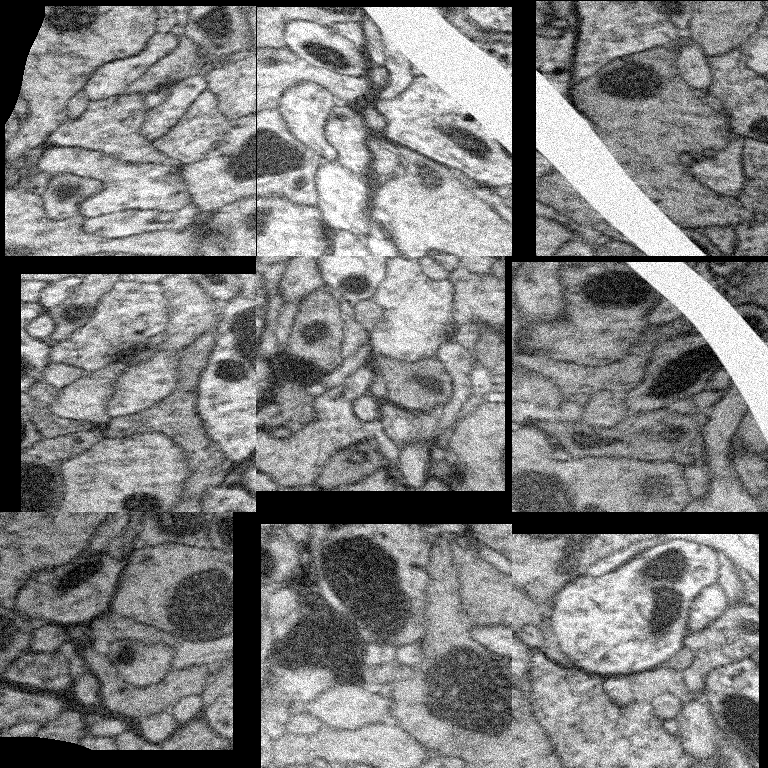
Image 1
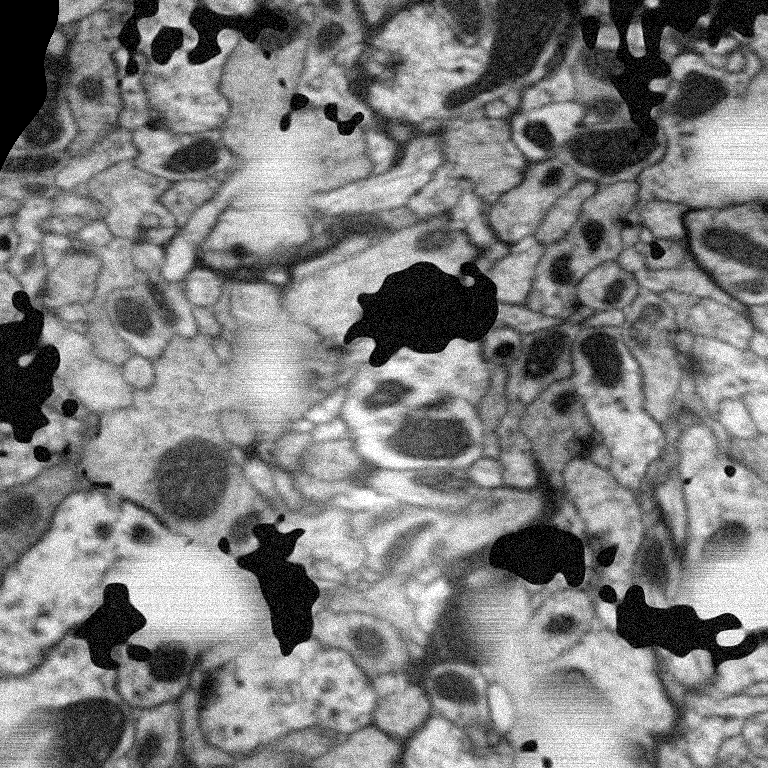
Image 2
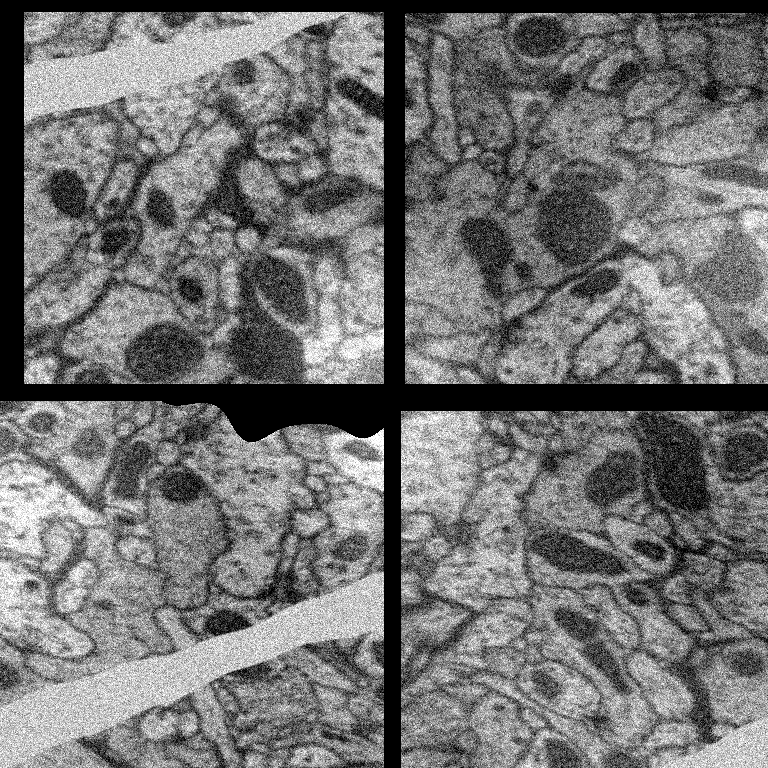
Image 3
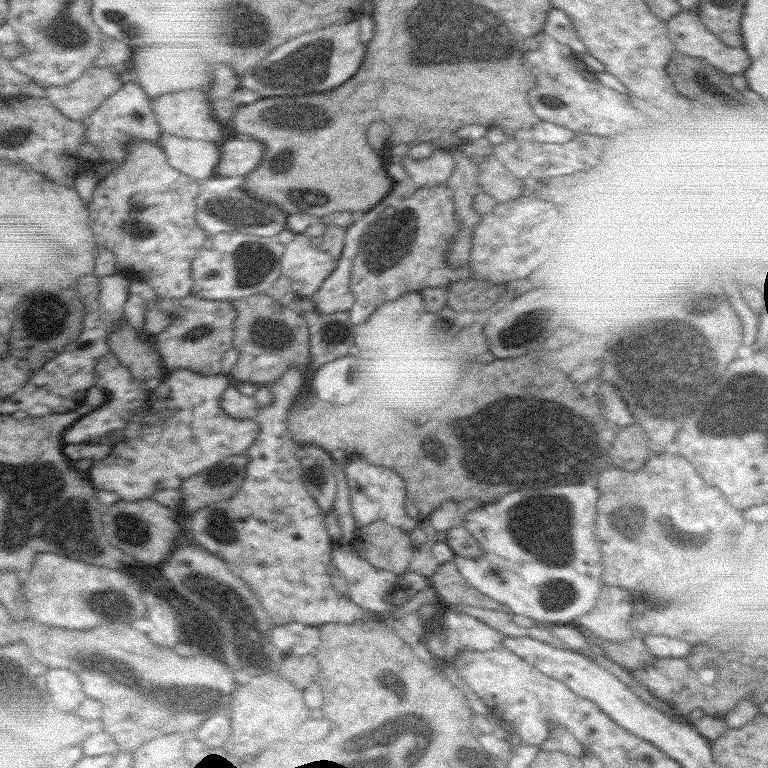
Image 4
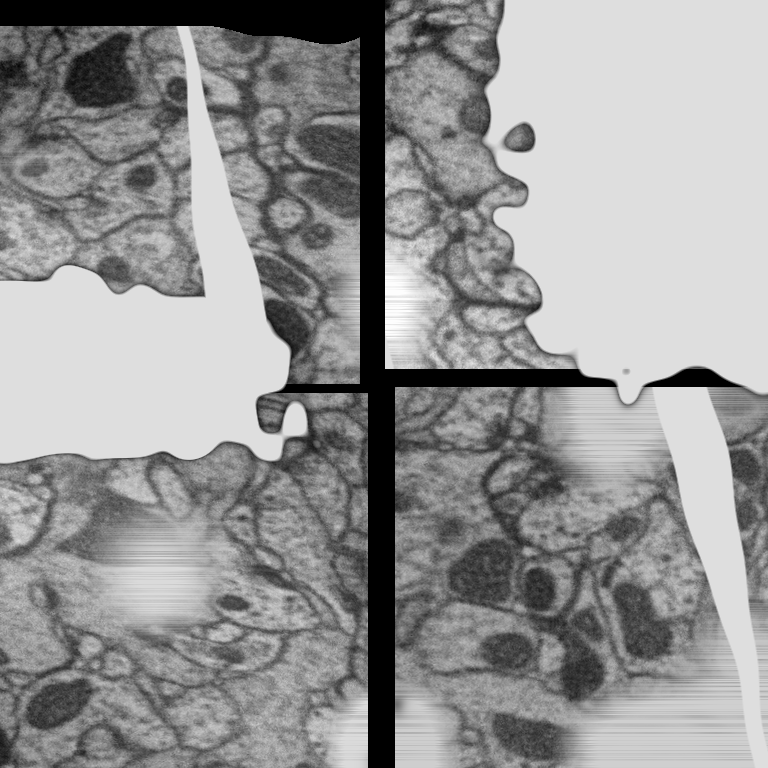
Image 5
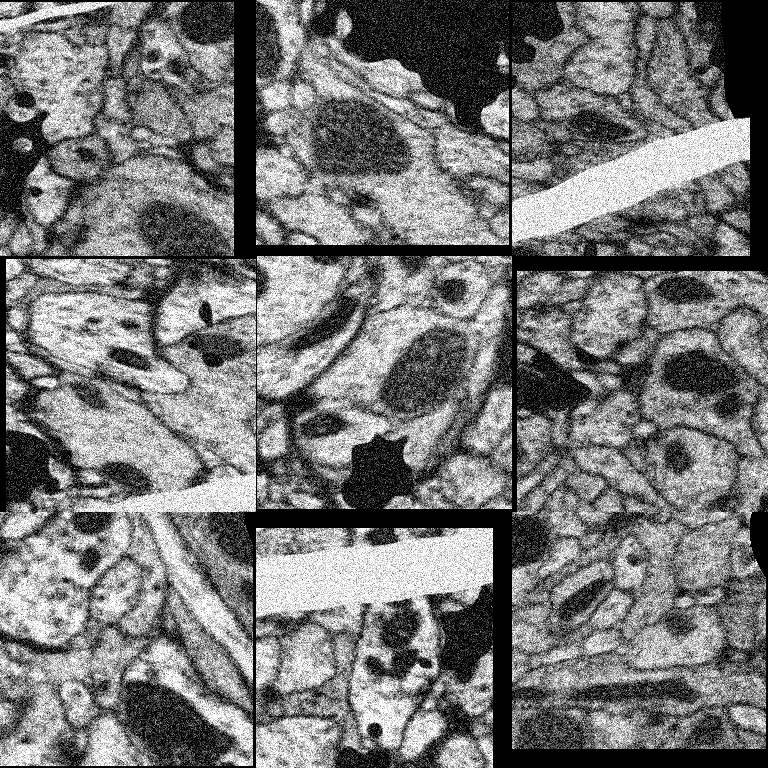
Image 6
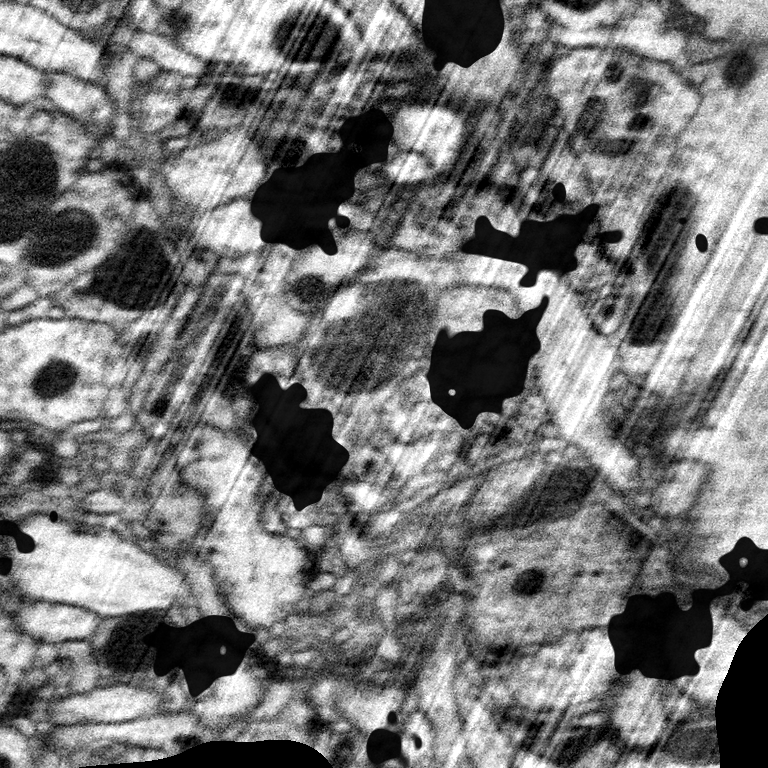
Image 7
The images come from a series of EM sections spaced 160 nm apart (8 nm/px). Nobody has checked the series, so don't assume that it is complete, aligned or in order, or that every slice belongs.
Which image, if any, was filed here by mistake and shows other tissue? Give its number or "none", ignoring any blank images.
7

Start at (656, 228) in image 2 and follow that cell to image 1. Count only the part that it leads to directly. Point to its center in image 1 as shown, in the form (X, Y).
(124, 224)

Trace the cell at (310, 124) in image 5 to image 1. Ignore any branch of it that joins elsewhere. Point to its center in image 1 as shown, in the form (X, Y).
(457, 123)

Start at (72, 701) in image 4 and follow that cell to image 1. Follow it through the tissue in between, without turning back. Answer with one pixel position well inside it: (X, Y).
(141, 664)

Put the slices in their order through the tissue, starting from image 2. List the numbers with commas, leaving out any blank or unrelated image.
2, 3, 6, 1, 5, 4

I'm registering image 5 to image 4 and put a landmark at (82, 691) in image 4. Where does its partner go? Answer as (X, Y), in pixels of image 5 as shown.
(458, 727)

